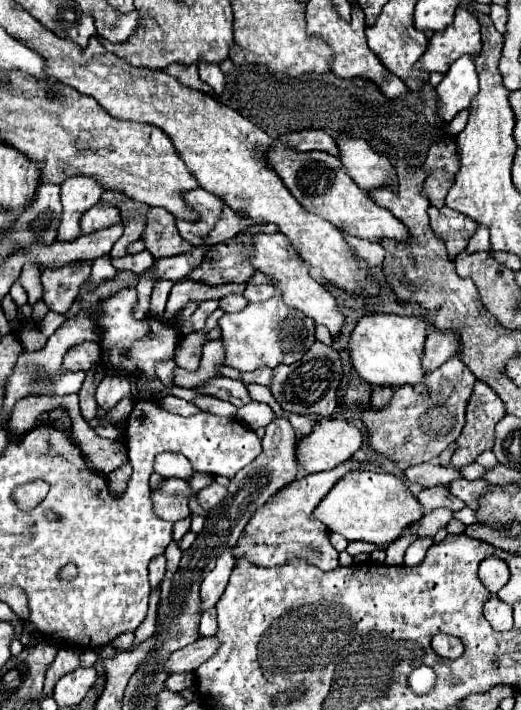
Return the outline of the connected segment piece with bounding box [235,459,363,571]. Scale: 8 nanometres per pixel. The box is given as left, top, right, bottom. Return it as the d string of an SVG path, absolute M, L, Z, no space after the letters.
M349 459L347 463L341 463L331 471L305 475L285 485L281 491L277 491L277 495L273 495L265 505L261 505L257 513L253 513L253 517L249 519L243 531L243 537L235 547L235 555L265 567L285 565L289 563L289 559L297 557L297 559L305 559L311 565L317 565L323 571L335 569L339 565L337 561L339 553L329 543L329 529L321 527L321 523L315 521L311 513L345 473L357 471L357 469L363 469L363 463Z

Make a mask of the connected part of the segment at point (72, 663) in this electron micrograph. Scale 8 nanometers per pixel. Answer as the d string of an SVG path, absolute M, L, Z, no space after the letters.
M61 647L55 661L49 665L49 669L45 671L45 687L43 687L43 693L51 693L55 683L71 673L75 667L79 665L79 651L77 649L71 649L71 647Z

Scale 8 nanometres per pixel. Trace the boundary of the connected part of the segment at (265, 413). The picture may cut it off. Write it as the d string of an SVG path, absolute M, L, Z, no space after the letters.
M249 403L245 407L239 409L237 419L247 425L249 429L257 429L257 427L267 427L273 419L273 411L267 403Z

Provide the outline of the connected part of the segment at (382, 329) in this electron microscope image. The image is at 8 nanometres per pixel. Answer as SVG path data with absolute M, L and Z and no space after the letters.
M373 313L361 317L355 325L349 347L355 371L377 387L403 387L423 383L427 371L421 363L427 339L427 321L419 317L403 317L393 313Z

